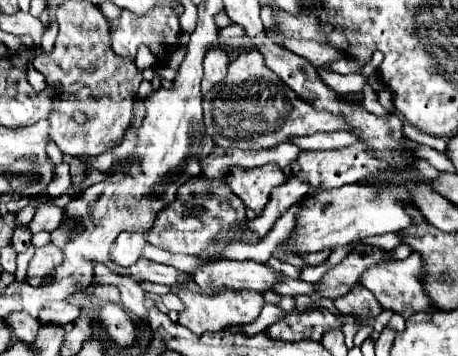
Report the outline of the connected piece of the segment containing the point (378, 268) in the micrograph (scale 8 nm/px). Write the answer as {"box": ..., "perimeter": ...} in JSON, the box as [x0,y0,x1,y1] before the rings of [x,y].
{"box":[360,253,440,319],"perimeter":[[[412,253],[408,259],[404,261],[390,261],[390,263],[376,263],[374,267],[370,267],[360,283],[364,287],[368,287],[376,299],[380,301],[382,307],[388,307],[388,309],[394,309],[396,313],[400,313],[404,319],[410,319],[412,315],[416,313],[426,313],[426,315],[434,315],[438,313],[440,309],[434,307],[434,301],[430,299],[430,295],[426,293],[424,289],[424,265],[422,265],[422,255],[420,253]]]}

